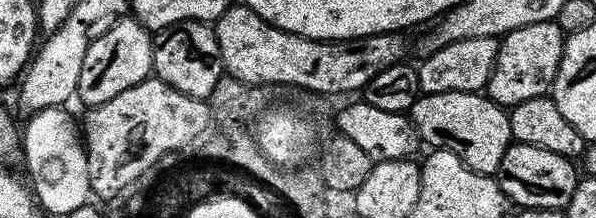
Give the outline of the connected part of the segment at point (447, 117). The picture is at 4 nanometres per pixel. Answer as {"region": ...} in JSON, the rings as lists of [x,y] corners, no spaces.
{"region":[[[481,92],[422,94],[407,115],[422,145],[430,144],[428,147],[433,150],[451,150],[468,168],[484,176],[496,177],[503,154],[514,143],[508,111]]]}

